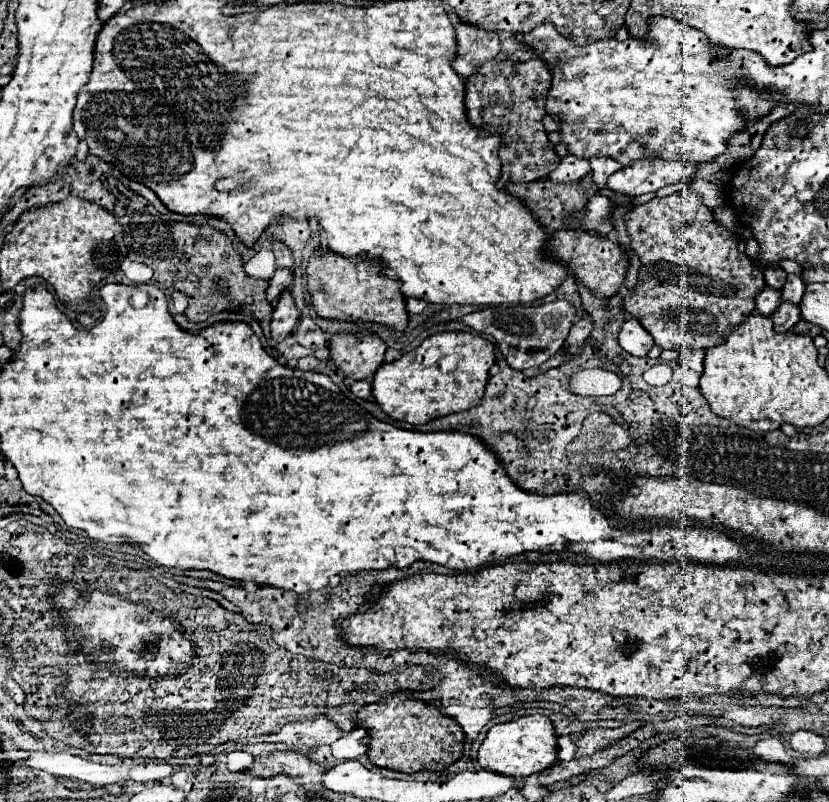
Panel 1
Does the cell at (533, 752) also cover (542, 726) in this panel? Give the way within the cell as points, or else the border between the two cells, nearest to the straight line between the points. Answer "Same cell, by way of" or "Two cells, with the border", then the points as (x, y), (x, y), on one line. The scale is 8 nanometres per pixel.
Same cell, by way of (533, 755), (542, 752), (531, 739)

